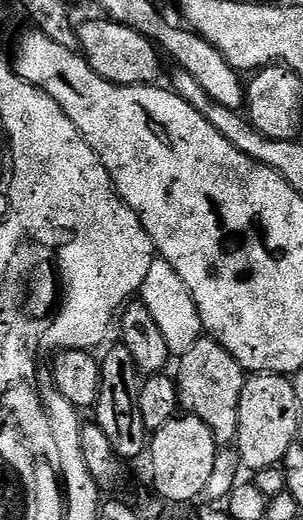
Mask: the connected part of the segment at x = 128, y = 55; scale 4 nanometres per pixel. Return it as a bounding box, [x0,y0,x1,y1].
[77,19,159,85]

